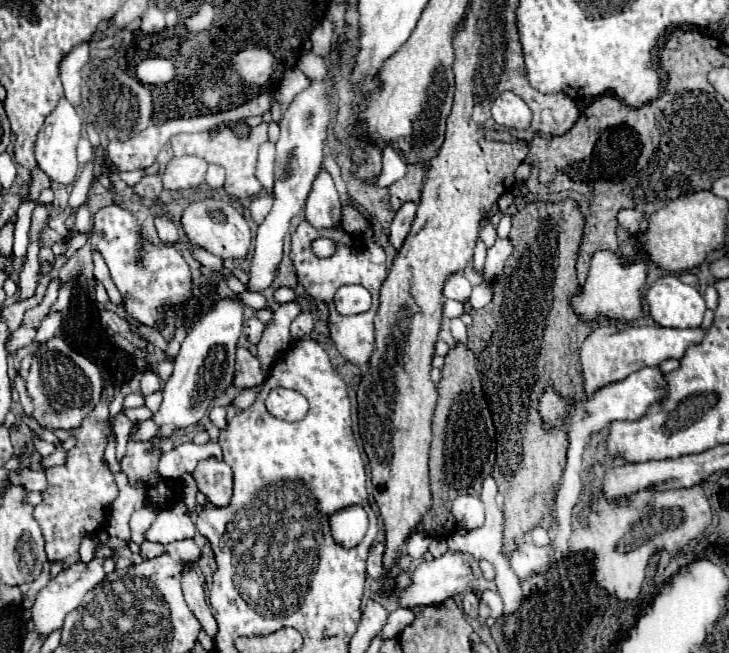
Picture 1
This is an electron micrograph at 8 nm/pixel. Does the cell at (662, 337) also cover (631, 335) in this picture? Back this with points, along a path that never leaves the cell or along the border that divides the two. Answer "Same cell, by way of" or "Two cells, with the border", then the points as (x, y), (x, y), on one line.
Same cell, by way of (647, 335)

